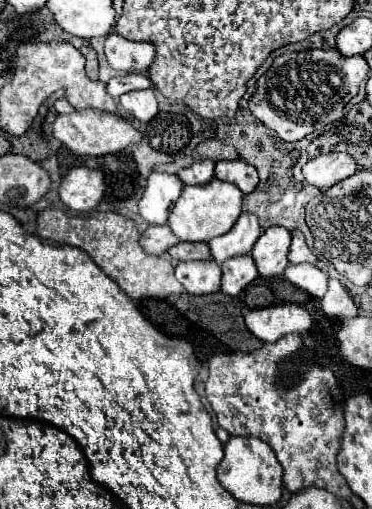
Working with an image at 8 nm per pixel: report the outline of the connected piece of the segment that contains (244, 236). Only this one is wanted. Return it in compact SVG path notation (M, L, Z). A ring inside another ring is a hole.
M243 213L229 233L209 241L213 261L221 265L227 259L247 255L257 243L259 235L261 235L261 229L259 229L257 217L253 217L253 213Z

